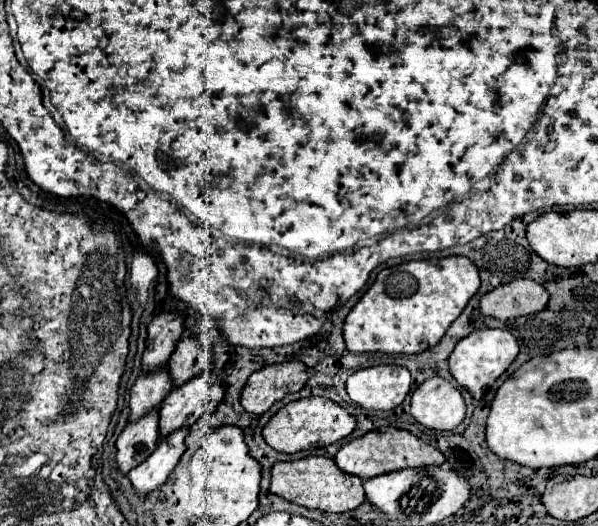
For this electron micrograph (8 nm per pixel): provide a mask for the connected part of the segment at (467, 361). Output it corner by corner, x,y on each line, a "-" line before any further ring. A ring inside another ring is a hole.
480,329
480,331
470,333
468,337
464,337
456,345
452,355
448,357
450,375
458,381
460,387
468,389
468,393
474,399
482,399
484,393
494,385
494,381
510,367
510,363
516,359
516,355
518,355
518,345
516,345
516,339
508,331

